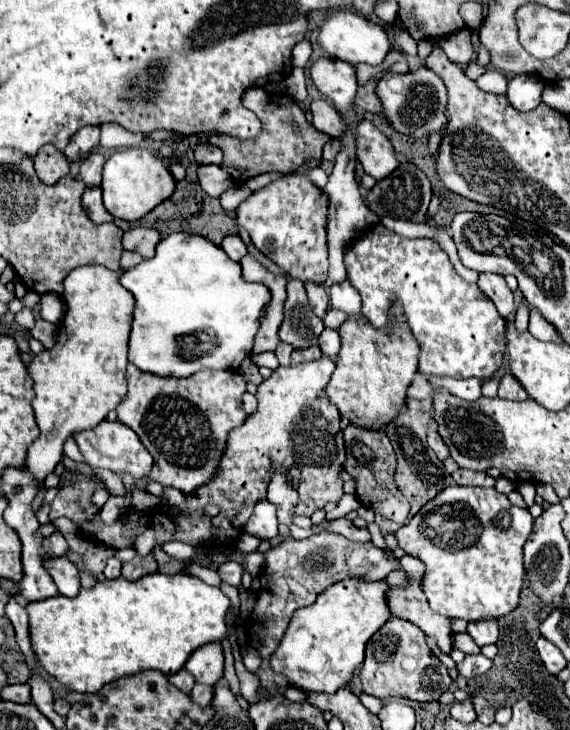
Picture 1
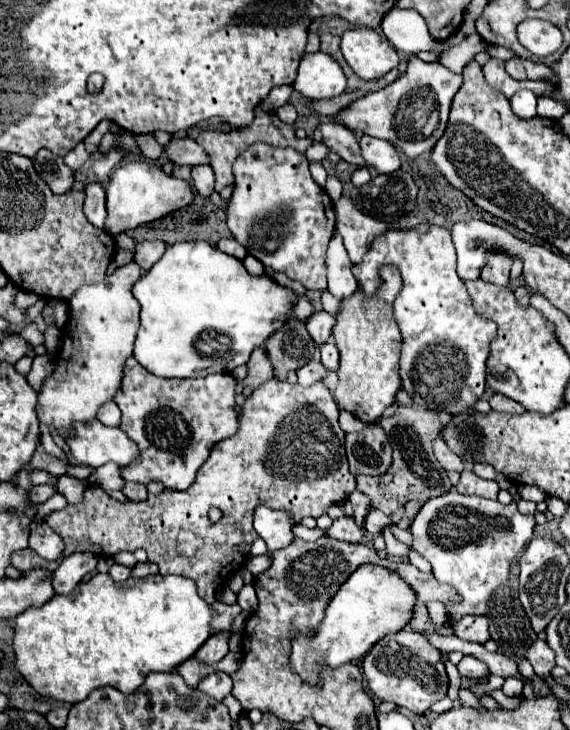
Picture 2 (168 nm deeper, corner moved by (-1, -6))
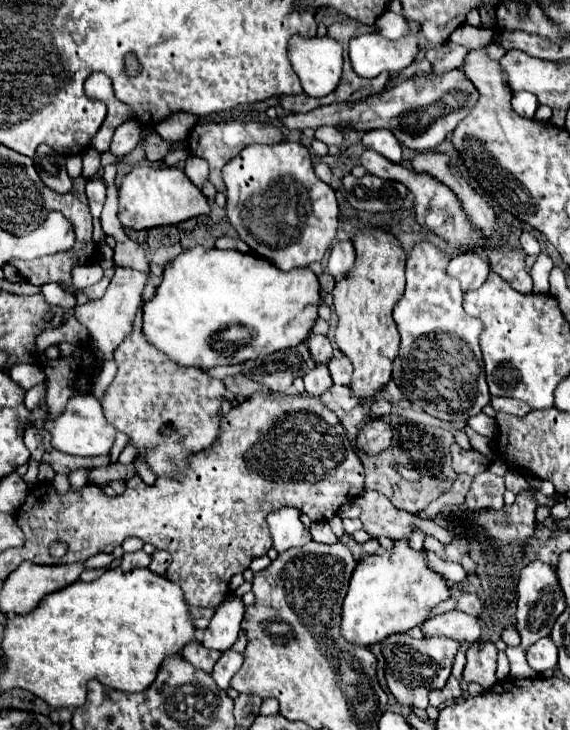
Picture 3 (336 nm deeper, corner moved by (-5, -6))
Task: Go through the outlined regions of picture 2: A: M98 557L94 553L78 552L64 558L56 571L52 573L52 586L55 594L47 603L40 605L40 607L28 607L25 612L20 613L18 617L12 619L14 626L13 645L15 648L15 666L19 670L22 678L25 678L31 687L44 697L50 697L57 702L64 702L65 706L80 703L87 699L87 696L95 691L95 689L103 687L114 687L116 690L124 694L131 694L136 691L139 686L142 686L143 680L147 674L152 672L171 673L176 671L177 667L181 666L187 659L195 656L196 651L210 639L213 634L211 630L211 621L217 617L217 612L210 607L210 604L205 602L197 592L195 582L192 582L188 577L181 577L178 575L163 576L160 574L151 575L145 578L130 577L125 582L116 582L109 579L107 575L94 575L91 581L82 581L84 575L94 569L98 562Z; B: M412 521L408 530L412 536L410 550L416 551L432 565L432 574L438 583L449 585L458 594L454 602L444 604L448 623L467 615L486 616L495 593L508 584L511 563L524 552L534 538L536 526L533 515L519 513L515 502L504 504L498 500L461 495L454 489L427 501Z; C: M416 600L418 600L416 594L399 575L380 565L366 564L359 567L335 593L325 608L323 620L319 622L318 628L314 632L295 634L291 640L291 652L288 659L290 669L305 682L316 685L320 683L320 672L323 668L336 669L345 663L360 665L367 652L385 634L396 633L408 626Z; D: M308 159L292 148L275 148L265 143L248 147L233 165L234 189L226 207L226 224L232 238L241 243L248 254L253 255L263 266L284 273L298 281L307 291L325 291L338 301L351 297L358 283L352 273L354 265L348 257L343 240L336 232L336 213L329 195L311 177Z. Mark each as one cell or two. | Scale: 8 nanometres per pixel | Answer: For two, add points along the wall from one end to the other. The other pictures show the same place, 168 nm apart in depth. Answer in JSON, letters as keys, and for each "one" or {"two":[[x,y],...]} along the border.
{"A":{"two":[[82,581],[68,594],[56,594]]},"B":"one","C":"one","D":{"two":[[335,231],[327,243],[325,253],[328,288]]}}

